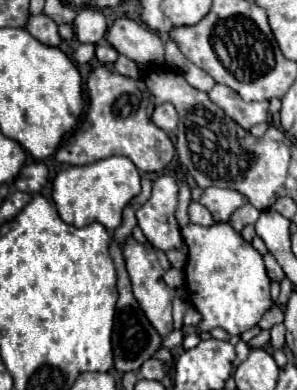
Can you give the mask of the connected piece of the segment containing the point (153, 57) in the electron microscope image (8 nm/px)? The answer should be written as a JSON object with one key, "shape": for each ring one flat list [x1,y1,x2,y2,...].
{"shape":[[120,17,108,27,108,43,120,55,142,67,164,63,164,45,160,37,128,17]]}

